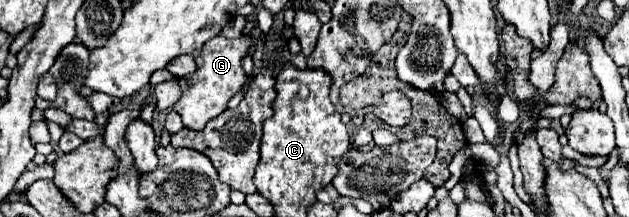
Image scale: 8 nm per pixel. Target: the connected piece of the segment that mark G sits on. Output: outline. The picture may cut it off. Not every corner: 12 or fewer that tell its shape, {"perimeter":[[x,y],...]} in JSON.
{"perimeter":[[220,34],[180,78],[174,110],[202,130],[248,80],[254,36]]}

